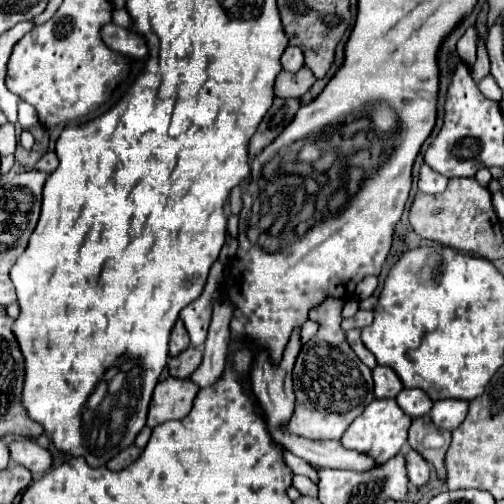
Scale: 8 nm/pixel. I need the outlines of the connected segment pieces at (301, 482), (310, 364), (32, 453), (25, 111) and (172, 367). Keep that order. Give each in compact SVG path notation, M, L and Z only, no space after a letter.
M294 476L292 486L294 486L300 494L304 494L304 496L318 496L318 486L316 486L310 478L306 478L306 476Z
M326 300L320 308L312 310L312 320L320 324L316 336L300 350L294 366L294 392L296 408L288 424L288 430L304 438L340 440L346 428L364 412L374 400L372 370L360 362L346 342L340 328L342 300Z
M16 440L8 446L8 450L10 450L10 460L28 468L34 476L48 472L52 466L50 452L30 440Z
M20 102L20 106L18 106L18 122L22 124L22 128L30 128L32 124L36 124L38 116L36 116L34 106L30 106L26 102Z
M188 346L184 352L168 360L168 374L174 378L188 378L196 370L200 360L202 360L202 350L196 346Z

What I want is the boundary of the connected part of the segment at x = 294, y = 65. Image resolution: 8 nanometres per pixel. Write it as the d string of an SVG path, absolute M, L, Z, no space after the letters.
M288 46L280 58L282 62L282 70L286 72L298 72L302 66L304 66L304 56L302 56L302 50L296 48L296 46Z

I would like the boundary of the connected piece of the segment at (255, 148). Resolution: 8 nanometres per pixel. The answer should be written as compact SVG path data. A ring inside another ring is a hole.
M276 98L274 104L270 106L270 110L266 112L266 116L262 118L256 134L250 138L248 156L254 158L262 148L266 148L290 124L290 120L298 108L300 108L300 102L294 98L288 98L288 100Z

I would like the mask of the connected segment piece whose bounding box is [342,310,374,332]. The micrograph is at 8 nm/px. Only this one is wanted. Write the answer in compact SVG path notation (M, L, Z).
M358 310L350 320L342 322L342 328L348 332L350 328L366 328L372 324L372 310Z

